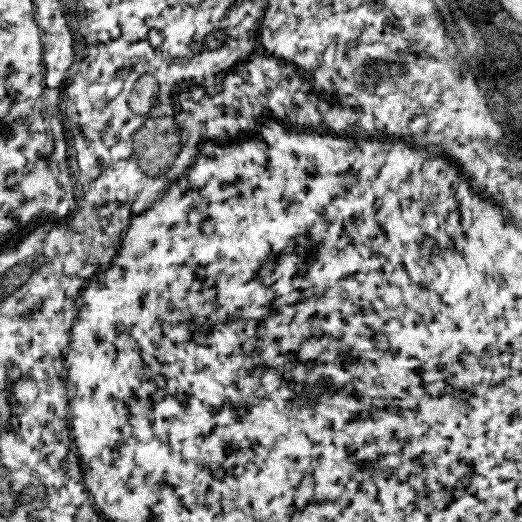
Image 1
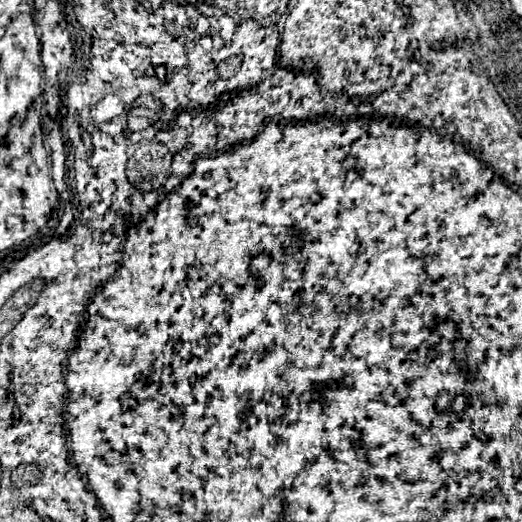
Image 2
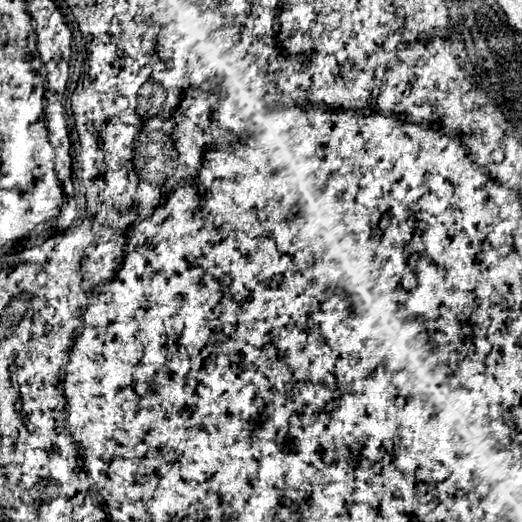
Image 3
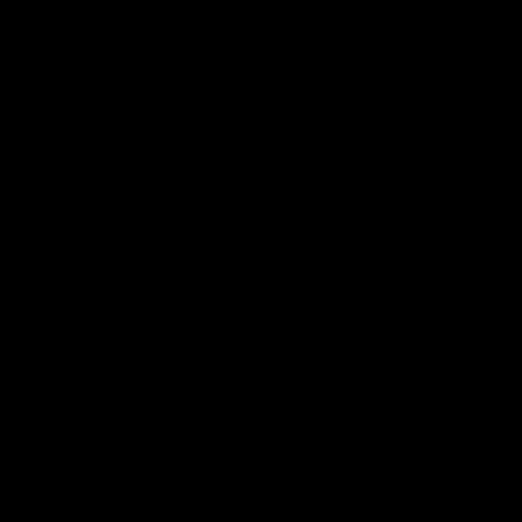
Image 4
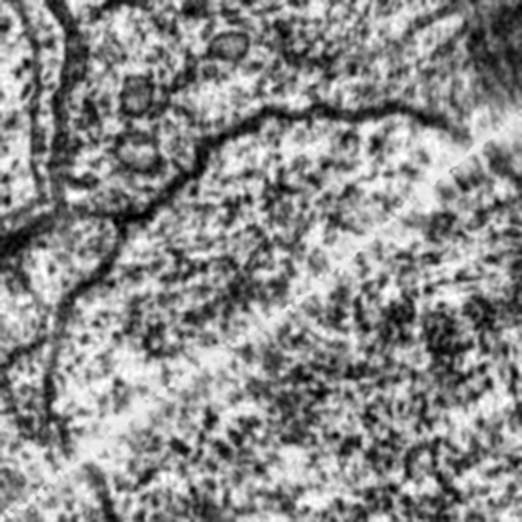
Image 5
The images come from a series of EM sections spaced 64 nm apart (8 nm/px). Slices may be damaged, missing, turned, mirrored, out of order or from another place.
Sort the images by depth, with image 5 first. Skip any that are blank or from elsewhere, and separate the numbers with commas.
5, 3, 2, 1

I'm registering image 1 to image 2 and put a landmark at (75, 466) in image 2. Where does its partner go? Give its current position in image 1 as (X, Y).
(84, 483)

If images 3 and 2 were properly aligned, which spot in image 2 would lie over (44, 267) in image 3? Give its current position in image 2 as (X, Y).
(45, 268)

